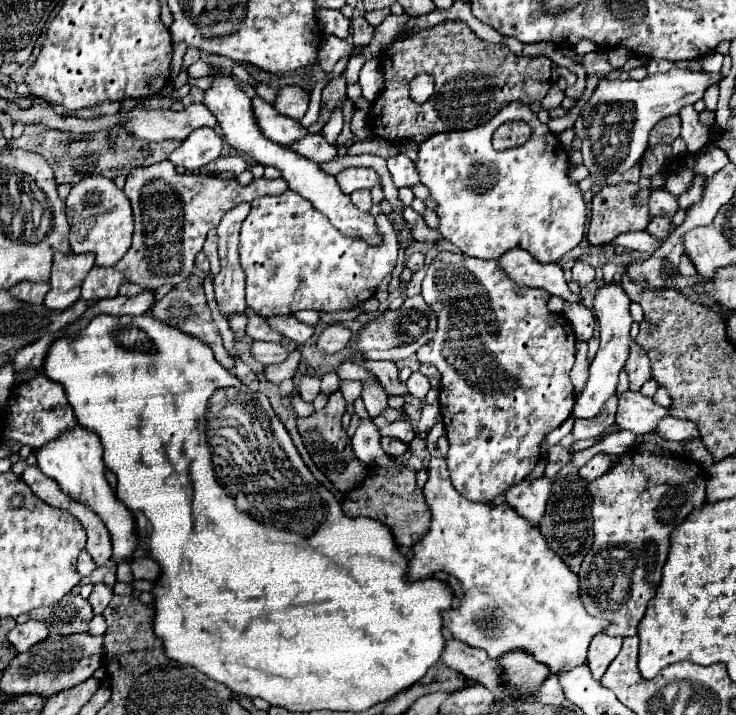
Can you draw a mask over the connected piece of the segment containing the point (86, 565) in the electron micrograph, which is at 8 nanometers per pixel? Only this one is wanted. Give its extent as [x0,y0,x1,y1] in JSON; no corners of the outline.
[77,550,97,576]

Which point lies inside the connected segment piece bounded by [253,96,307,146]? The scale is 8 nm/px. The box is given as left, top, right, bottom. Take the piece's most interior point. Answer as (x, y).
(281, 129)

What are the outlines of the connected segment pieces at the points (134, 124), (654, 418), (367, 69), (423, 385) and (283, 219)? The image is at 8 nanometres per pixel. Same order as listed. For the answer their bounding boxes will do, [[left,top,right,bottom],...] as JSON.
[[121,102,217,142],[617,390,667,436],[359,60,383,102],[407,372,429,400],[239,190,397,316]]

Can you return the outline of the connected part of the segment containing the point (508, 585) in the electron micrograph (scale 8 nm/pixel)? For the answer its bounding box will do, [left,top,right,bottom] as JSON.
[409,458,607,672]

